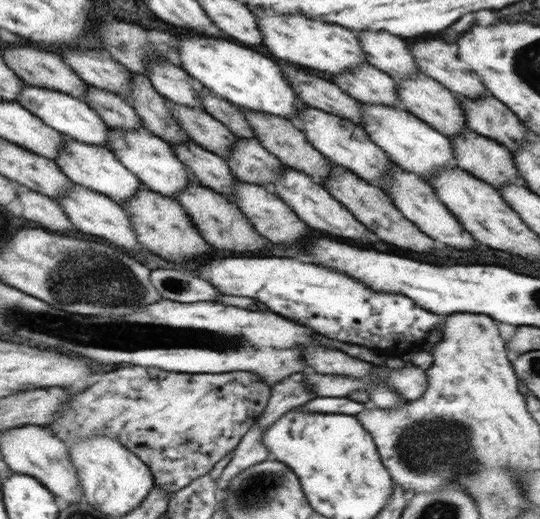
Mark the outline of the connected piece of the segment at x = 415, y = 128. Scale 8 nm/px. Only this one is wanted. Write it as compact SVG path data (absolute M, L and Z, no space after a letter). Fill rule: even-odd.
M362 103L361 119L364 121L363 129L368 137L389 155L394 165L415 173L428 183L440 168L456 167L453 145L448 136L429 127L425 121L418 119L408 110L387 105Z

